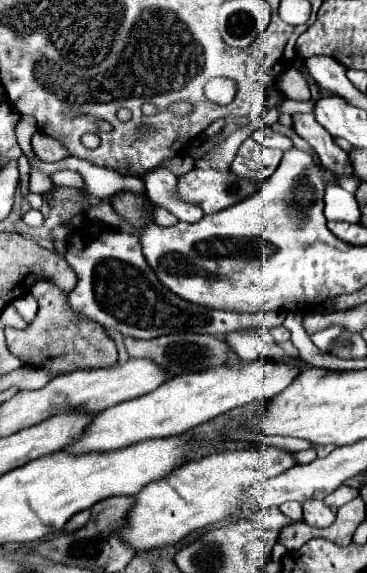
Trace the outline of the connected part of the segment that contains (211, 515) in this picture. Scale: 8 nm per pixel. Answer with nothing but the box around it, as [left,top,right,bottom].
[125,447,297,553]

